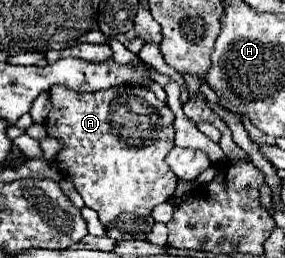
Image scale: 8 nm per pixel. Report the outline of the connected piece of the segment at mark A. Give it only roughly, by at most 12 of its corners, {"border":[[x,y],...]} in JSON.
{"border":[[50,89],[54,163],[104,229],[150,215],[178,179],[174,113]]}

